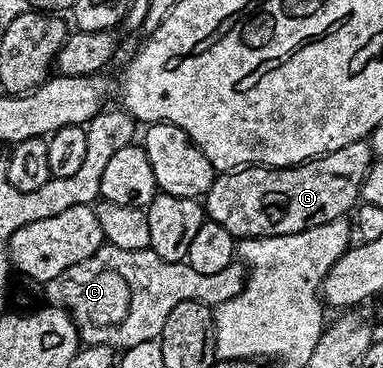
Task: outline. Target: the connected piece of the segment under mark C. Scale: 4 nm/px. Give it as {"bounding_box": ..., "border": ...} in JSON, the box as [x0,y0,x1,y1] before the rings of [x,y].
{"bounding_box":[46,245,246,349],"border":[[[107,245],[99,247],[86,261],[78,265],[70,265],[66,273],[58,273],[46,284],[46,291],[53,304],[64,308],[76,322],[76,331],[88,345],[106,345],[113,349],[127,349],[134,345],[142,345],[142,341],[159,340],[162,325],[166,325],[166,317],[174,309],[174,305],[182,305],[182,301],[198,301],[215,309],[220,303],[238,297],[246,282],[246,267],[243,262],[234,261],[226,265],[218,273],[198,273],[188,262],[175,263],[162,261],[158,253],[153,251],[135,251],[134,249],[118,249]]]}

